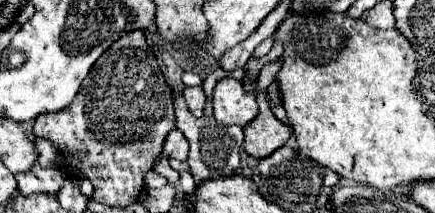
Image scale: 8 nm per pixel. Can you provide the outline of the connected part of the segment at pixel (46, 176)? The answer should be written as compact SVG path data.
M33 164L33 168L25 174L17 174L17 188L23 194L33 194L33 192L53 192L63 186L61 174L53 174L53 170L43 170L39 164Z

